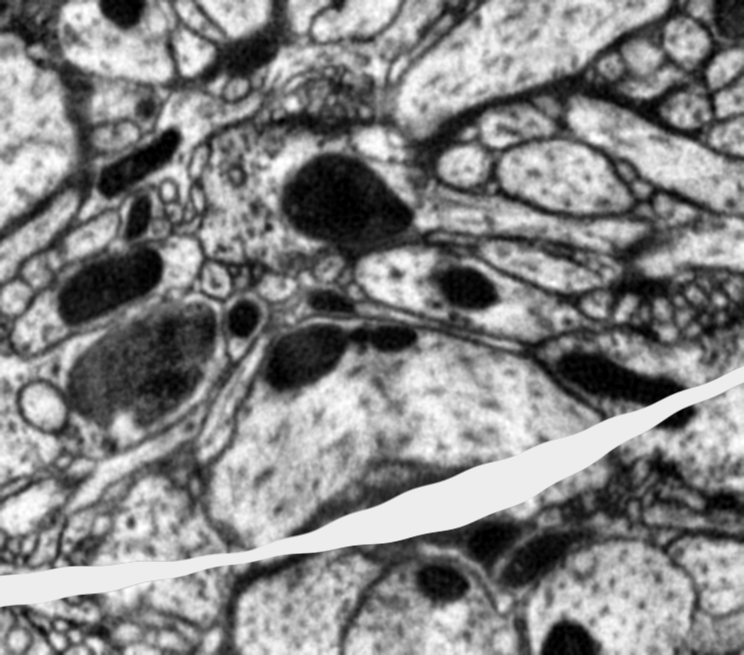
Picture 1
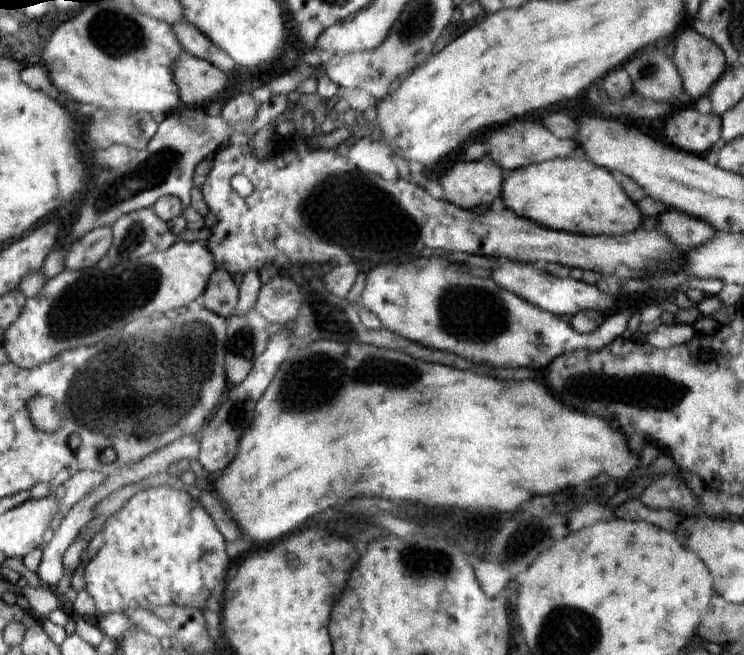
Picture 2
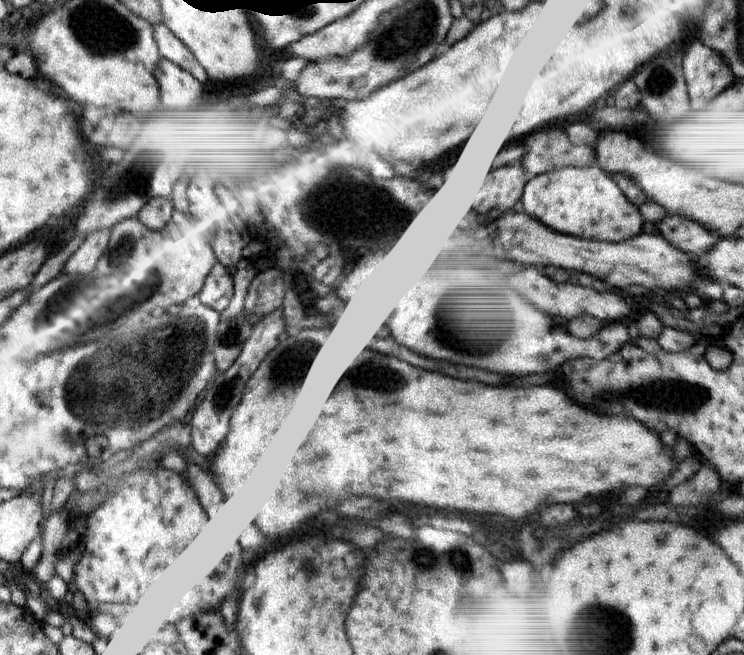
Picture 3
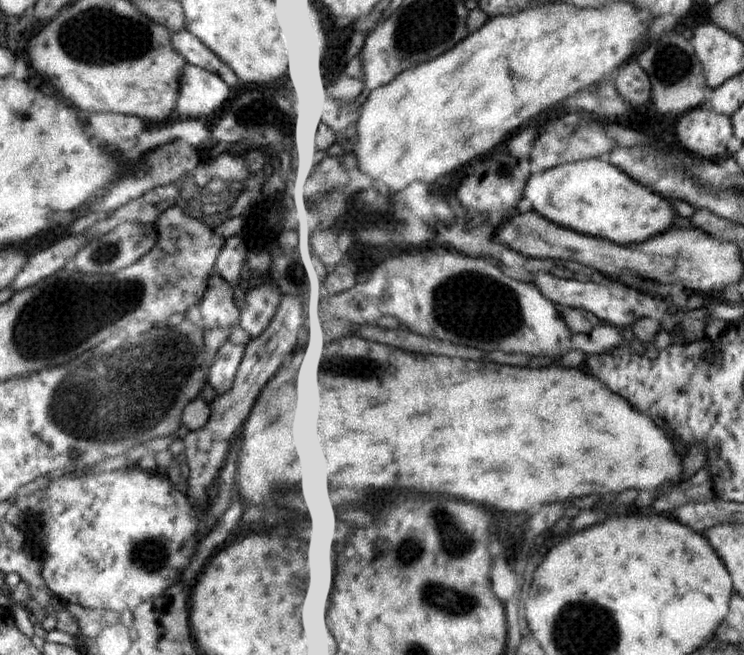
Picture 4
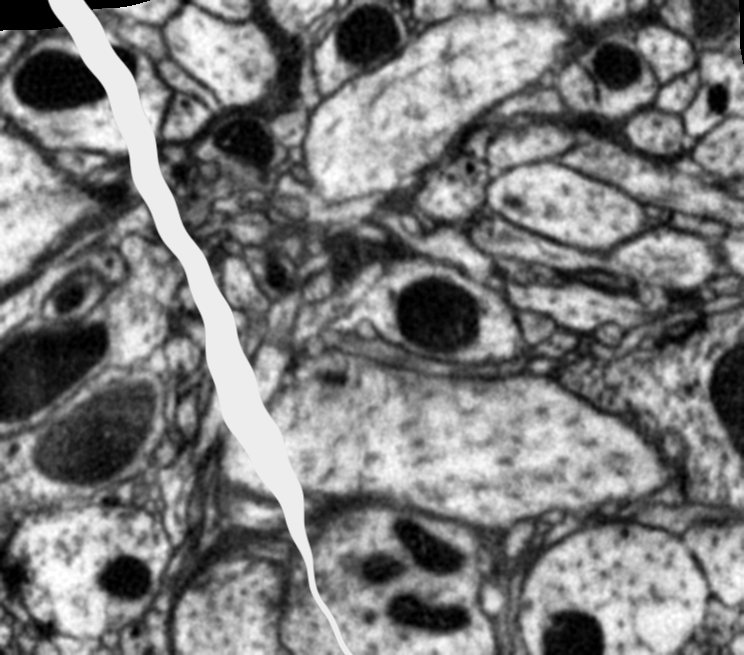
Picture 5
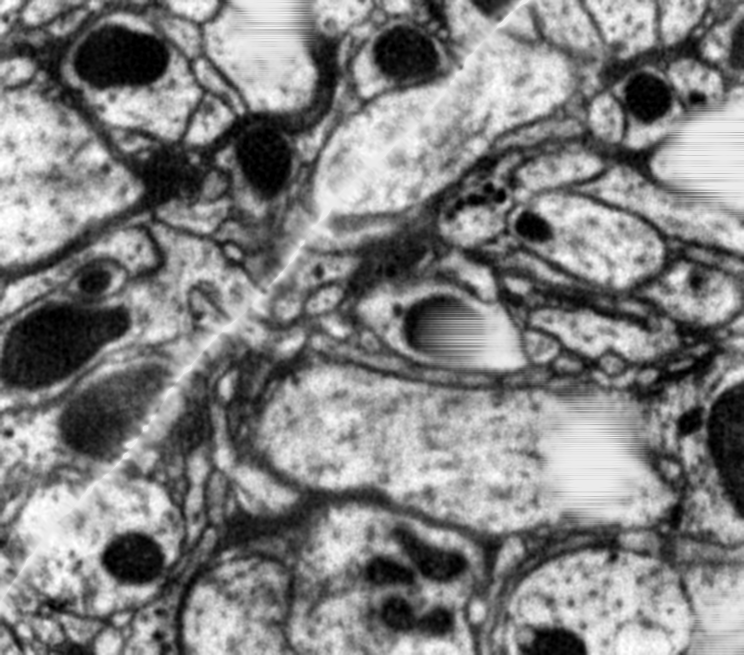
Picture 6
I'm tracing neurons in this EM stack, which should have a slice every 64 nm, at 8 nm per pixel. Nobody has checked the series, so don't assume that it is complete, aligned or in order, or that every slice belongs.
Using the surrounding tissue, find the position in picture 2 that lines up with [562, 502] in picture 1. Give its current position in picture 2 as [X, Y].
[554, 487]

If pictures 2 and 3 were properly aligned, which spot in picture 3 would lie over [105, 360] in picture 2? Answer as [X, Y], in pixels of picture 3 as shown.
[105, 352]

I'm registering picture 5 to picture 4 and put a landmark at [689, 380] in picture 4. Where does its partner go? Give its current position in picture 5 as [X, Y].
[659, 380]

